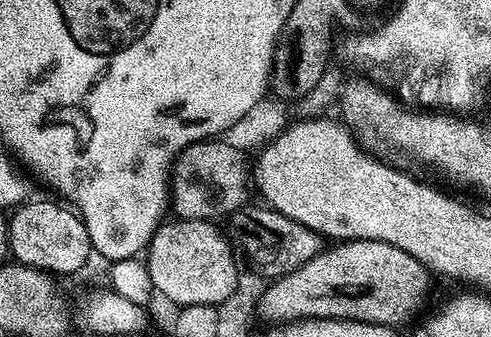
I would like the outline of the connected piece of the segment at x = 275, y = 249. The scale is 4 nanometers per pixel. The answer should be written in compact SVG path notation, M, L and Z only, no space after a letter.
M271 206L252 207L241 208L231 220L237 234L240 235L240 244L244 247L245 254L252 259L253 266L258 271L265 272L268 278L279 278L287 272L298 270L325 247L325 237L314 229L302 226L302 222L294 222L294 218L277 212Z

